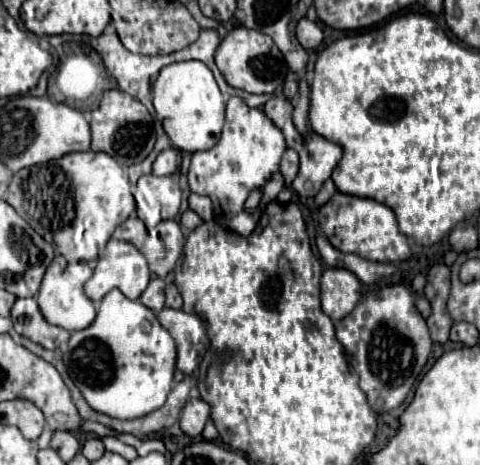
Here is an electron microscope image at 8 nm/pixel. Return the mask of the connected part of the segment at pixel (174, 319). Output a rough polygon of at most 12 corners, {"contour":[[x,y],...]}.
{"contour":[[167,307],[157,319],[191,375],[209,347],[197,315]]}

